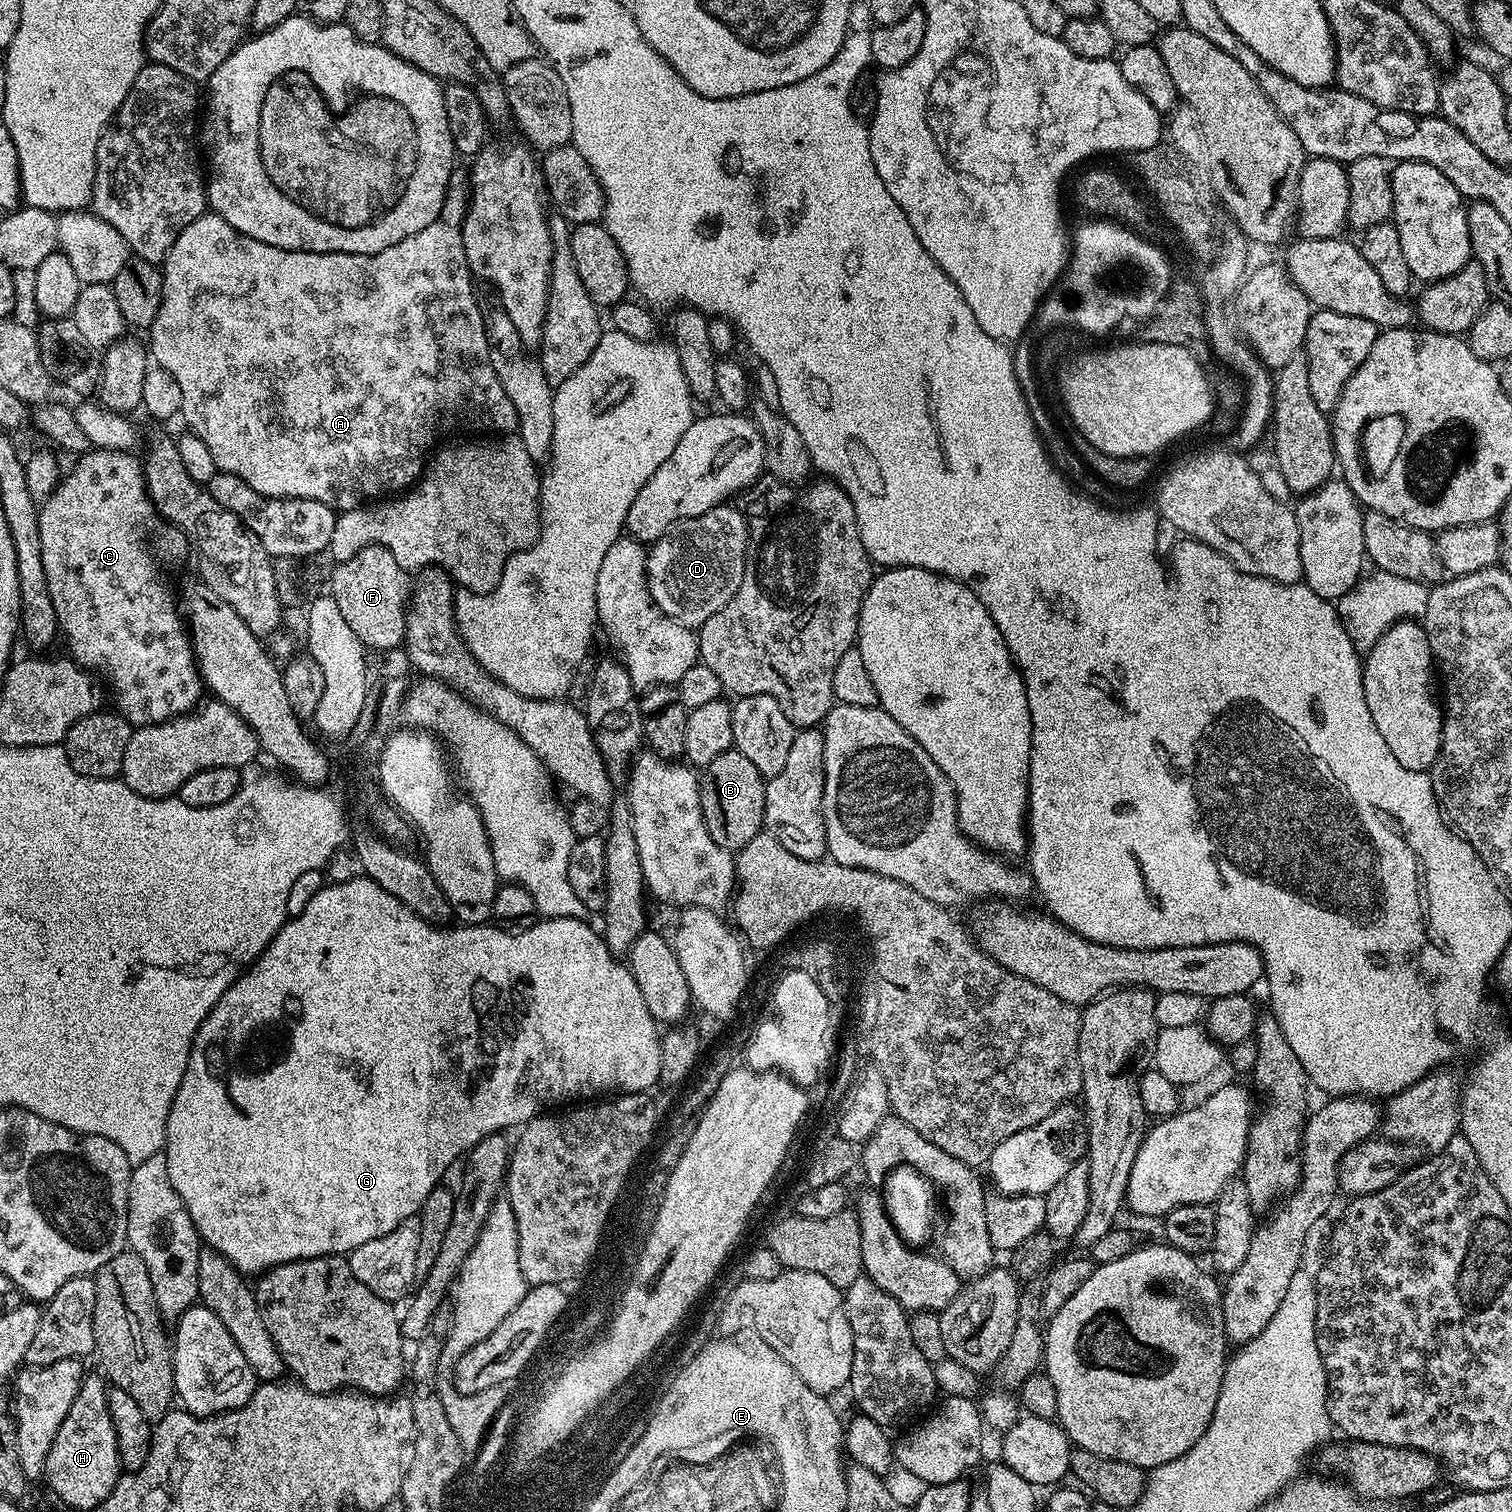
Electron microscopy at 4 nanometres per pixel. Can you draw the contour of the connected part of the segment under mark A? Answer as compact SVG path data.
M208 210L194 222L190 222L190 226L186 226L186 230L182 230L182 234L178 234L174 246L170 246L170 254L163 262L162 271L164 273L164 297L160 307L160 320L163 323L180 324L180 328L160 328L161 326L156 326L151 329L151 359L159 367L166 369L170 374L174 374L174 379L178 381L178 386L182 390L180 416L182 420L188 423L186 425L187 431L192 432L198 438L202 438L202 442L206 442L210 454L214 454L214 462L217 469L242 478L246 482L246 486L254 486L254 490L258 490L258 494L273 496L274 498L317 500L326 506L330 506L337 513L348 512L351 508L358 508L365 502L372 502L377 498L388 498L393 494L403 493L405 489L415 484L426 463L426 457L429 455L428 447L435 440L440 440L443 436L450 435L451 432L512 434L517 431L518 425L516 423L514 402L510 402L506 390L502 390L502 382L498 382L498 374L490 362L488 339L484 329L485 313L483 311L480 312L479 306L476 305L476 292L472 289L474 277L472 271L468 268L466 246L462 246L462 234L459 227L455 223L452 225L447 218L430 222L430 226L426 226L426 230L418 230L418 234L410 234L410 238L402 238L402 242L394 242L394 246L386 246L386 250L382 250L378 254L363 256L362 254L346 254L345 252L291 252L290 250L282 250L278 246L270 246L266 242L258 242L258 238L250 238L246 234L234 230L234 226L230 226L230 222L226 222L215 212Z

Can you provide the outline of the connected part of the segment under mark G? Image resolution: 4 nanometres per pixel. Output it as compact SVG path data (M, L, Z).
M356 874L353 880L344 880L341 884L328 884L325 888L318 889L305 902L304 909L295 916L296 913L284 921L278 934L266 946L264 953L256 959L256 963L240 973L240 977L226 989L222 998L218 998L214 1010L210 1010L210 1014L202 1022L192 1043L186 1074L182 1074L182 1082L178 1086L178 1094L174 1094L174 1102L170 1106L170 1114L166 1122L166 1142L163 1153L166 1158L166 1168L170 1170L170 1182L174 1185L174 1190L178 1190L178 1198L182 1198L192 1219L192 1225L196 1228L196 1233L200 1236L201 1241L218 1254L222 1254L239 1272L263 1274L270 1268L276 1268L280 1264L289 1264L295 1260L309 1260L315 1256L338 1256L353 1252L355 1248L362 1246L362 1242L370 1242L370 1238L382 1238L382 1234L390 1234L390 1230L394 1230L394 1226L406 1222L406 1218L417 1215L422 1202L426 1202L426 1194L430 1194L430 1190L437 1188L443 1181L440 1179L447 1174L448 1167L456 1159L457 1163L482 1138L508 1130L504 1128L514 1127L513 1129L515 1129L517 1126L523 1126L534 1117L541 1115L545 1106L560 1106L563 1105L560 1104L563 1100L572 1099L572 1102L580 1102L585 1098L604 1098L609 1094L647 1093L652 1090L648 1088L661 1083L660 1037L662 1032L658 1027L658 1022L652 1017L650 1010L646 1010L642 990L638 990L638 982L634 982L631 968L623 959L617 958L610 951L603 935L597 929L595 932L588 920L541 918L525 932L506 932L503 928L497 928L488 922L456 926L460 928L437 926L428 924L421 916L414 914L414 910L410 910L402 901L394 898L394 894L382 890L382 886L378 886L378 882L374 882L369 876L363 874Z

